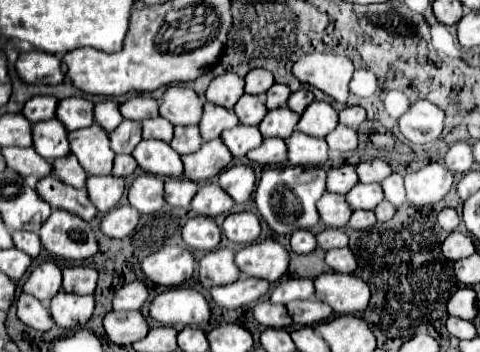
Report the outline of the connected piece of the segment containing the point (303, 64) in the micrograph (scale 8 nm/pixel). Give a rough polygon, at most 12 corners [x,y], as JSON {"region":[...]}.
{"region":[[307,54],[297,80],[345,104],[353,64],[335,54]]}

